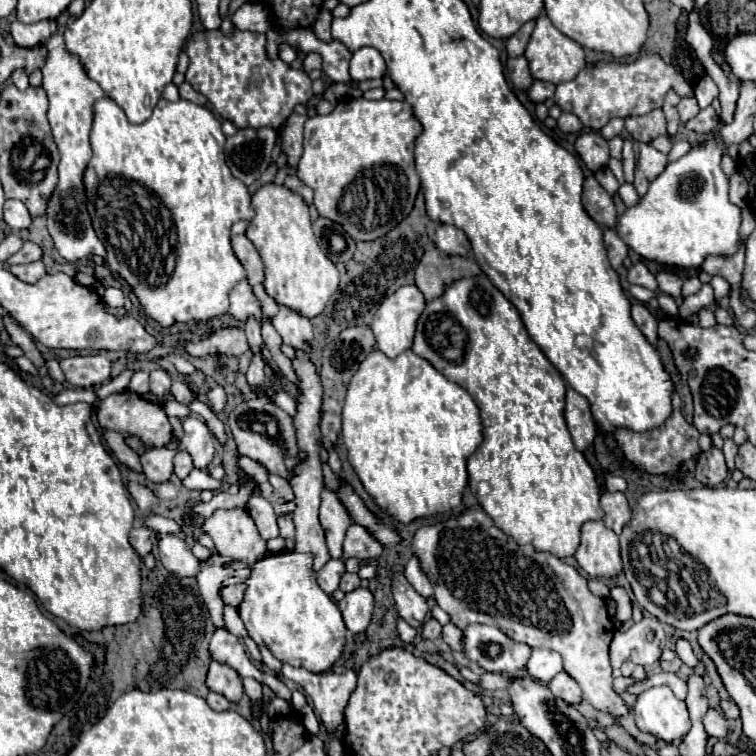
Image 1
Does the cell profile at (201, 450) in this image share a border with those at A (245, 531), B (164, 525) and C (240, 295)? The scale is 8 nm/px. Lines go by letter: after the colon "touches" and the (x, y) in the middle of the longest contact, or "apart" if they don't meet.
A: apart
B: apart
C: apart

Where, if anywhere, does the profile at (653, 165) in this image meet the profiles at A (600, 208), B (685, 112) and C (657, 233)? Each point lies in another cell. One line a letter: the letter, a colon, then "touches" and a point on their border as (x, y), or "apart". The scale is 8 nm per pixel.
A: apart
B: apart
C: touches (654, 179)

